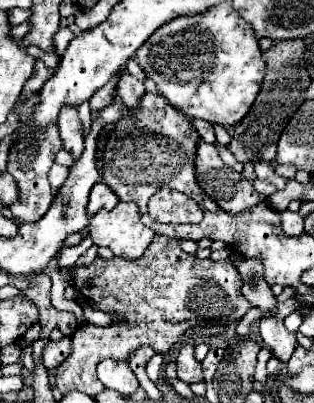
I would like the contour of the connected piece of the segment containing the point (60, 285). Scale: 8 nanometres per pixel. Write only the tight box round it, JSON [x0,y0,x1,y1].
[51,268,88,326]

